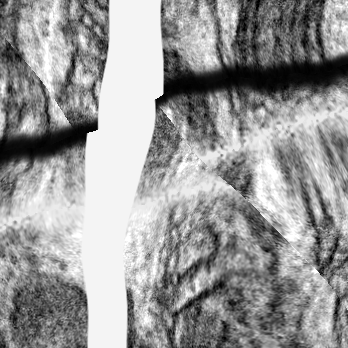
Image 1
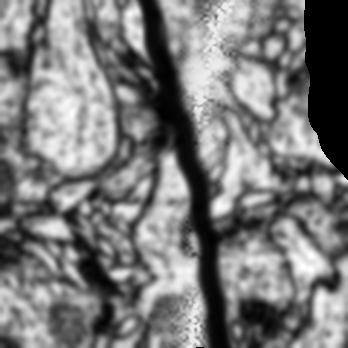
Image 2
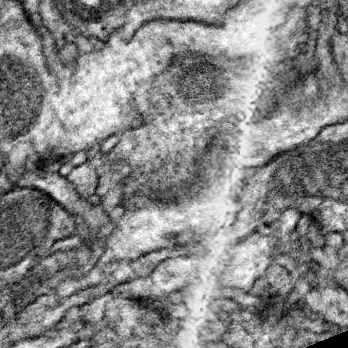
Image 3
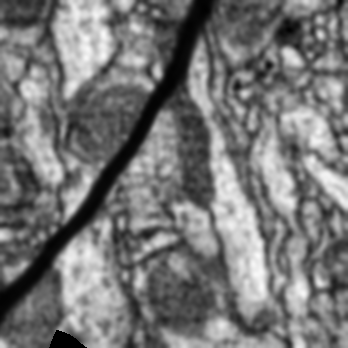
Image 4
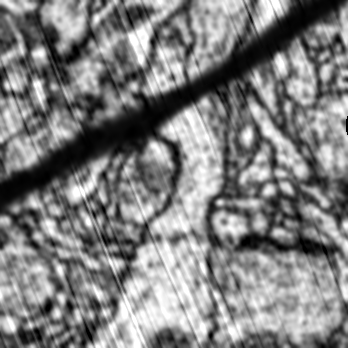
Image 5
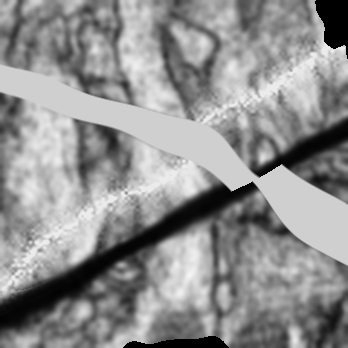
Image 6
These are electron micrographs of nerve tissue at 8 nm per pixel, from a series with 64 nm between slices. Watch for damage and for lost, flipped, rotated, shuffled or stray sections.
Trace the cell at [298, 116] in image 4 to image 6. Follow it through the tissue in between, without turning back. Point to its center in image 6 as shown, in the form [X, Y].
[303, 91]

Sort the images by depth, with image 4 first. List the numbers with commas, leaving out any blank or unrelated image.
4, 1, 3, 2, 6, 5

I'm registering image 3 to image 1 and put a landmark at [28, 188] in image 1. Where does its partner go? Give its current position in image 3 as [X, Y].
[115, 55]

